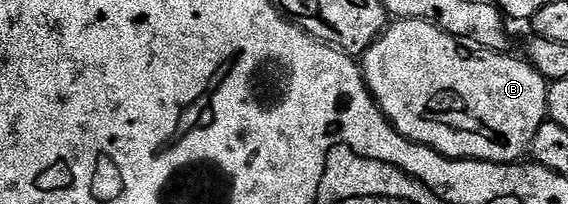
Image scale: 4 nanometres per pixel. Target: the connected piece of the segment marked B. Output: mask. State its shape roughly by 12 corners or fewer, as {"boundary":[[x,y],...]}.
{"boundary":[[417,18],[362,55],[393,128],[519,163],[548,118],[527,60]]}

